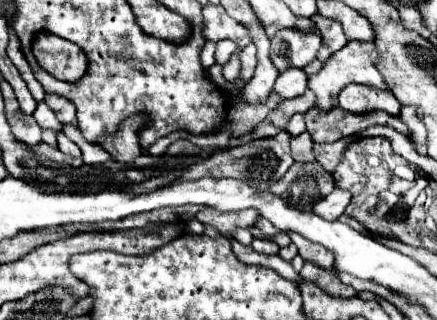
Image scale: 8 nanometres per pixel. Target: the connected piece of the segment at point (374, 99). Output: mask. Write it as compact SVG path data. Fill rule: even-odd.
M348 85L346 89L342 89L342 93L338 95L340 107L350 111L350 113L370 113L370 111L386 111L390 115L398 115L400 111L400 101L390 93L390 91L378 91L378 89L370 89L366 85Z

